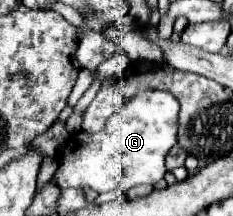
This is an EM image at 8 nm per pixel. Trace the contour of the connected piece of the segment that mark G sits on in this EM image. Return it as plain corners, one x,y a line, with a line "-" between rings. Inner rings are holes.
147,90
139,92
131,102
107,118
105,128
95,134
77,132
73,134
73,140
59,152
59,168
53,176
53,182
59,184
59,188
93,188
97,194
117,192
117,198
127,197
127,192
133,186
150,185
155,189
155,182
159,182
165,176
165,156
167,152
177,144
177,112
179,102
175,96
163,90

